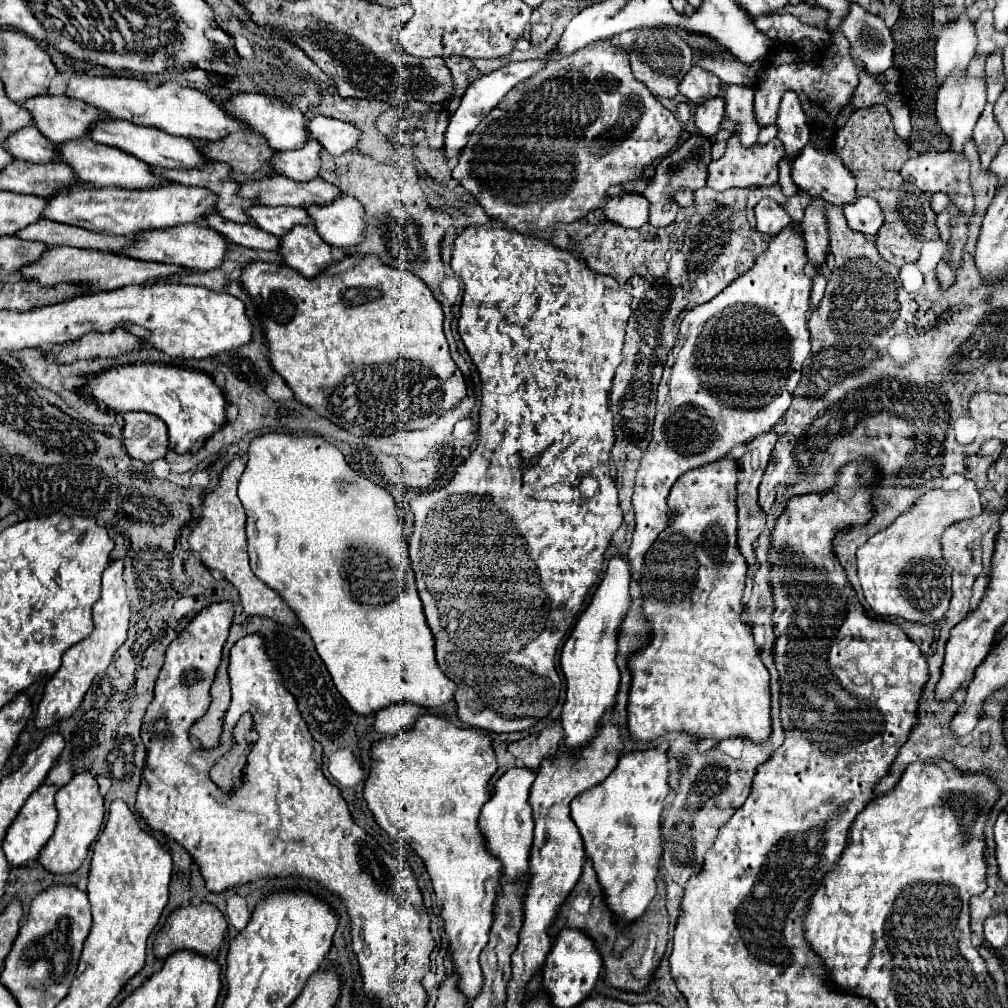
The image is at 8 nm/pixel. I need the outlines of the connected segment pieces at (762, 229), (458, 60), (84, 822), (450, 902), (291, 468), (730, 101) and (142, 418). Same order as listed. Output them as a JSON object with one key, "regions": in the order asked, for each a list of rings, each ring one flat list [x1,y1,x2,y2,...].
{"regions":[[[761,199,755,205,755,217,757,217,757,231,771,237,791,223,787,211,773,199]],[[445,57,447,67,453,73,453,81,455,81,455,93,453,97,461,97,465,93,465,89,479,79,483,73,473,65,473,61,469,61,467,57]],[[91,771,77,773,65,787,61,787,55,793,55,803,57,803,57,811,59,811,57,829,55,829,51,841,41,851,39,861,45,869,49,869,53,873,73,873,81,867,81,863,89,855,89,845,99,835,101,823,105,817,103,797,99,795,99,785,97,785,97,779,93,777,93,773]],[[423,715,409,731,401,731,393,739,387,737,375,743,371,749,371,761,371,771,363,789,367,805,373,811,375,821,392,839,409,844,423,859,435,889,440,915,445,921,445,937,449,943,447,953,453,965,453,973,457,975,457,989,469,1001,473,1001,483,989,479,955,487,945,487,935,493,923,497,877,501,875,501,865,497,865,497,861,485,853,477,829,479,811,489,799,489,779,497,771,491,737,477,729,455,727,453,723,435,715]],[[269,433,269,435,257,437,255,441,251,441,249,461,247,461,245,473,241,475,241,481,239,481,239,499,247,513,247,541,249,541,249,557,251,557,253,573,263,583,267,583,275,593,279,593,283,597,283,601,295,611,295,615,303,623,305,631,313,637,315,649,317,649,319,657,323,659,323,663,327,665,337,691,345,697,345,701,349,703,349,707,355,713,375,715,377,711,381,711,393,703,403,703,403,701,433,709,433,707,441,707,443,703,453,699,457,685,445,677,445,673,439,669,439,665,435,661,435,639,425,621,423,605,421,605,421,599,415,589,415,575,413,575,413,569,409,563,409,555,407,555,407,541,403,537,403,521,397,515,397,503,389,491,385,491,383,487,377,487,367,477,353,471,347,465,343,453,335,445,327,443,323,437,293,437,293,435]],[[727,85,725,87,725,113,729,121,735,125,735,135,741,139,743,147,751,147,757,143,757,135,761,125,755,119,753,107,753,89,743,85]],[[123,413,123,445,131,459,145,465,155,459,165,457,167,453,167,427,165,423,149,413]]]}

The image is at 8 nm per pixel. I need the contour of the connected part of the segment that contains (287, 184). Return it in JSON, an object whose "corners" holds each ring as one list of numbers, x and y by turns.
{"corners":[[275,175,271,179,245,181,241,185,241,197,259,197,261,205,331,205,341,195,343,191,337,185,323,181,321,177,301,183,285,175]]}

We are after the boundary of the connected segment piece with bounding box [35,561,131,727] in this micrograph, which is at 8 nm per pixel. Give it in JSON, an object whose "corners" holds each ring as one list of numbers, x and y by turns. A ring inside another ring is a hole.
{"corners":[[111,561,111,565,105,569,101,599,93,605,95,629,87,639,75,643,63,653,61,667,57,669,57,673,53,673,53,677,49,677,45,685,45,693,39,703,39,713,35,719,37,727,49,727,59,719,69,717,81,705,81,699,85,691,91,687,91,681,109,667,113,653,125,643,127,627,131,619,131,601,127,597,127,583,123,579,123,571,125,571,123,561]]}

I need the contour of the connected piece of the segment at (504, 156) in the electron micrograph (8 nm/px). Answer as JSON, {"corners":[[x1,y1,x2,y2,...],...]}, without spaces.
{"corners":[[595,41,583,49,579,49,577,53,569,55,569,57,555,57,543,71,535,73,531,77,531,85,521,89,521,85,513,87,503,99,501,103,477,125,477,129,471,133,469,143,463,147,461,155,459,155,459,163,453,169,453,177,477,199,477,203,485,209,485,213,509,227,515,227,519,223,533,223,539,229,547,229,553,227,557,223,571,223,577,221,585,215,589,215,591,211,603,207,609,201,607,189,611,185,619,185,619,183,629,183,629,181,637,181,641,179,645,167,649,167,655,159,667,155,671,151,671,147,679,141,682,126,677,120,674,113,667,110,657,97,651,95,651,91,645,85,639,85,639,81,631,75,629,69,629,57,615,49,611,45,611,41]]}

